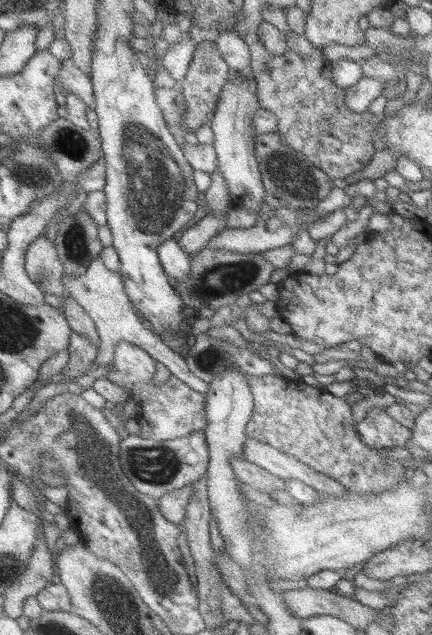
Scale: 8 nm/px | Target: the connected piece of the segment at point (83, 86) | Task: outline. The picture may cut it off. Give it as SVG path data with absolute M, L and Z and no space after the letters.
M71 59L61 61L59 73L55 75L55 83L58 90L65 88L66 91L81 97L87 108L94 109L95 100L90 75L79 70Z

